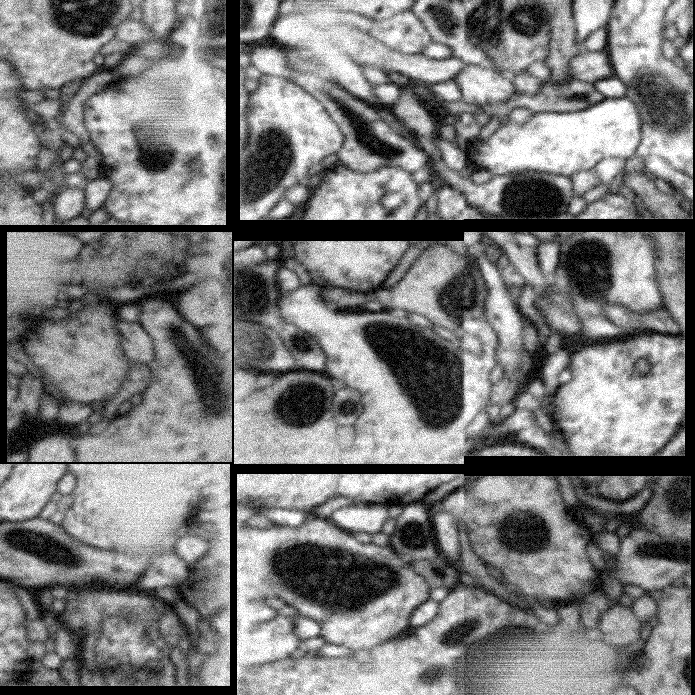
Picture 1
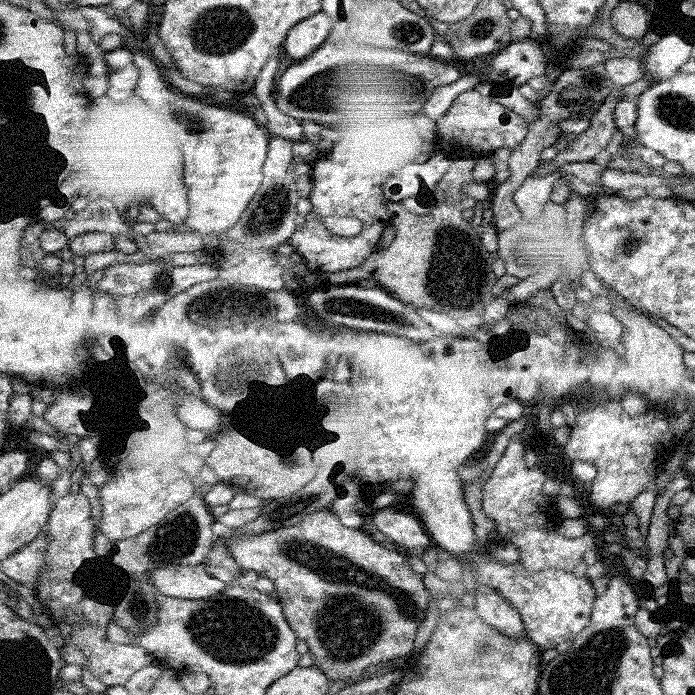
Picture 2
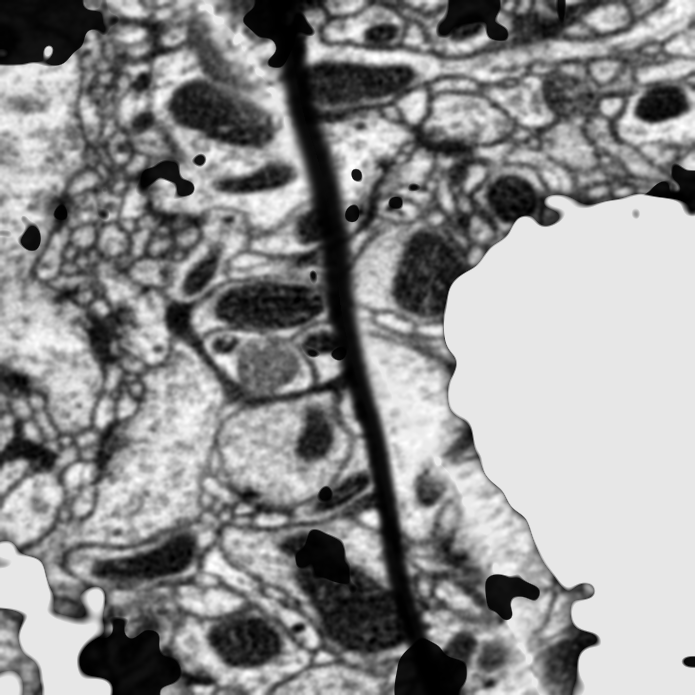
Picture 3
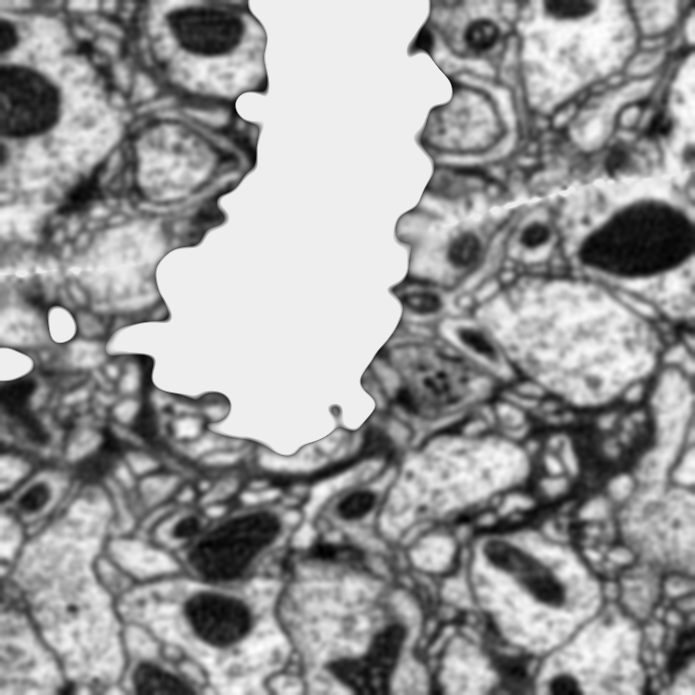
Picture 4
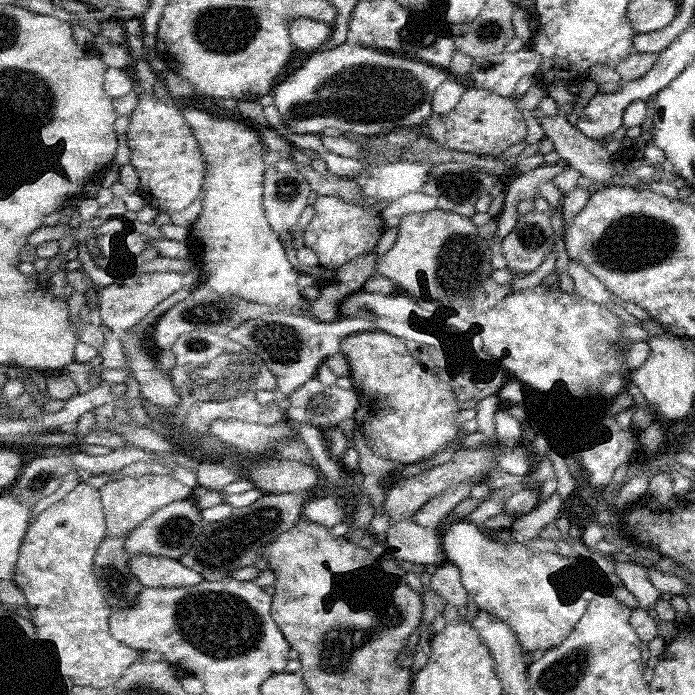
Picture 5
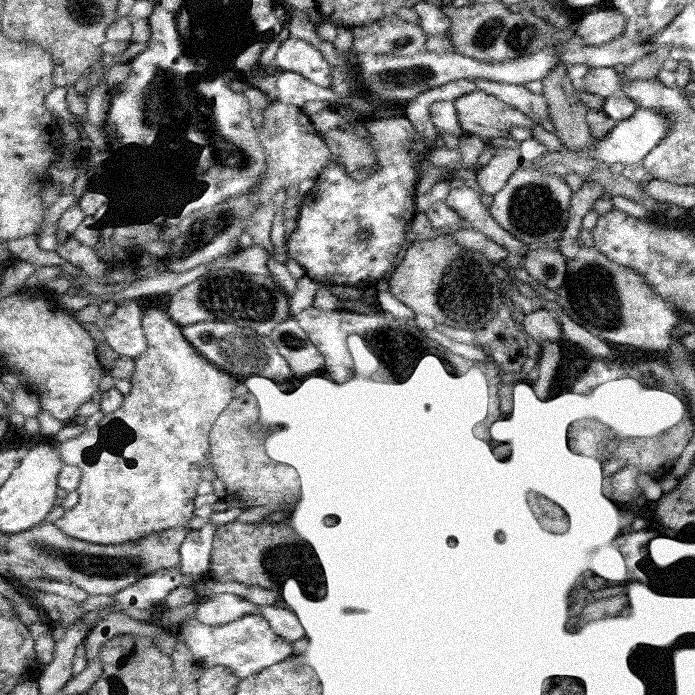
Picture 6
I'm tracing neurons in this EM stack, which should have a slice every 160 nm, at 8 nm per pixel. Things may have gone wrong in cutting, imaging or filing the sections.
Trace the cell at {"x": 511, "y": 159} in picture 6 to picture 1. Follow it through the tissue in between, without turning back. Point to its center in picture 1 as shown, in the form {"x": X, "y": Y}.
{"x": 578, "y": 96}

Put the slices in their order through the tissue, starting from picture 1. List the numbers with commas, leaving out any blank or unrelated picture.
1, 6, 3, 2, 5, 4

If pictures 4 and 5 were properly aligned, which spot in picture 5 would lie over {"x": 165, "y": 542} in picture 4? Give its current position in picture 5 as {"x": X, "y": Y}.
{"x": 156, "y": 543}

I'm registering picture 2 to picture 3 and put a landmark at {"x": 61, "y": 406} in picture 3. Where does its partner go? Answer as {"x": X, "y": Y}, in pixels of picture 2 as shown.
{"x": 55, "y": 401}

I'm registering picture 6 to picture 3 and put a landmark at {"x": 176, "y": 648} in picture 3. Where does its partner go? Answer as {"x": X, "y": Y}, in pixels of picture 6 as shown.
{"x": 165, "y": 641}

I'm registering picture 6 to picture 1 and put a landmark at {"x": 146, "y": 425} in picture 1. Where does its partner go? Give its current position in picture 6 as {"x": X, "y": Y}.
{"x": 139, "y": 419}

